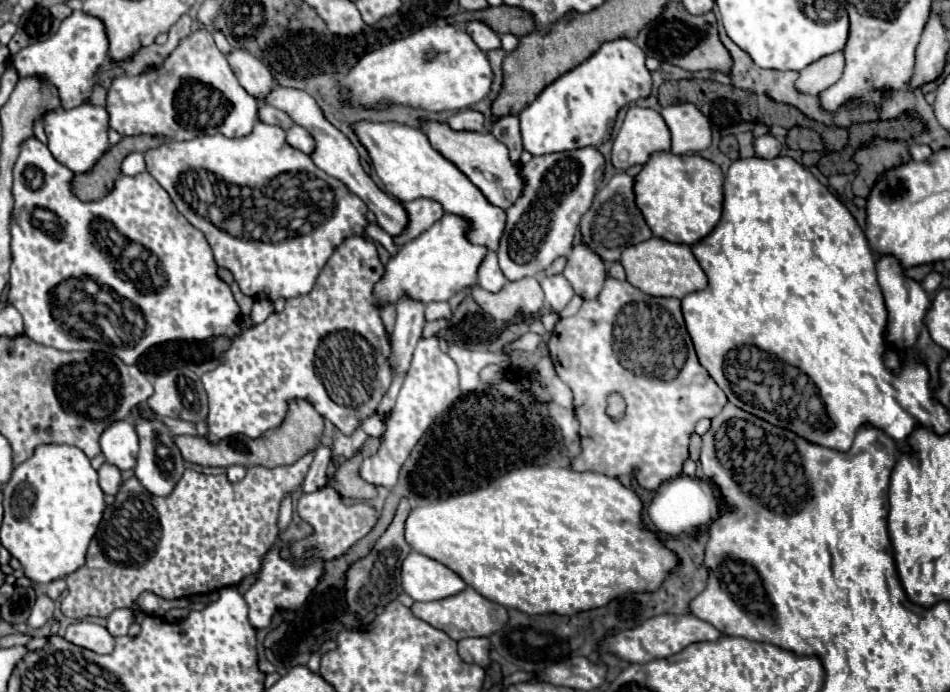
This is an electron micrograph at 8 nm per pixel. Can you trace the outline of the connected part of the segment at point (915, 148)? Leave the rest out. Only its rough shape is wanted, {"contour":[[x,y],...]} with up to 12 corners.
{"contour":[[913,144],[913,160],[925,162],[931,160],[933,150],[923,144]]}

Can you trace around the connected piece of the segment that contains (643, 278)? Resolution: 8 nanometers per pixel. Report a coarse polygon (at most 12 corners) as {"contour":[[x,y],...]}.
{"contour":[[651,238],[621,256],[627,282],[681,300],[707,288],[691,246]]}

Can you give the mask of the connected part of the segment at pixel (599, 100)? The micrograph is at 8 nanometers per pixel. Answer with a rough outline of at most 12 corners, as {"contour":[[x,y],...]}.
{"contour":[[633,40],[605,42],[521,110],[533,156],[599,148],[653,86]]}

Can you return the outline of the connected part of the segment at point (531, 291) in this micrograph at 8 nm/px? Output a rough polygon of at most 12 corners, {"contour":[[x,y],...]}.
{"contour":[[535,278],[507,282],[497,294],[479,286],[473,300],[511,324],[543,308]]}

